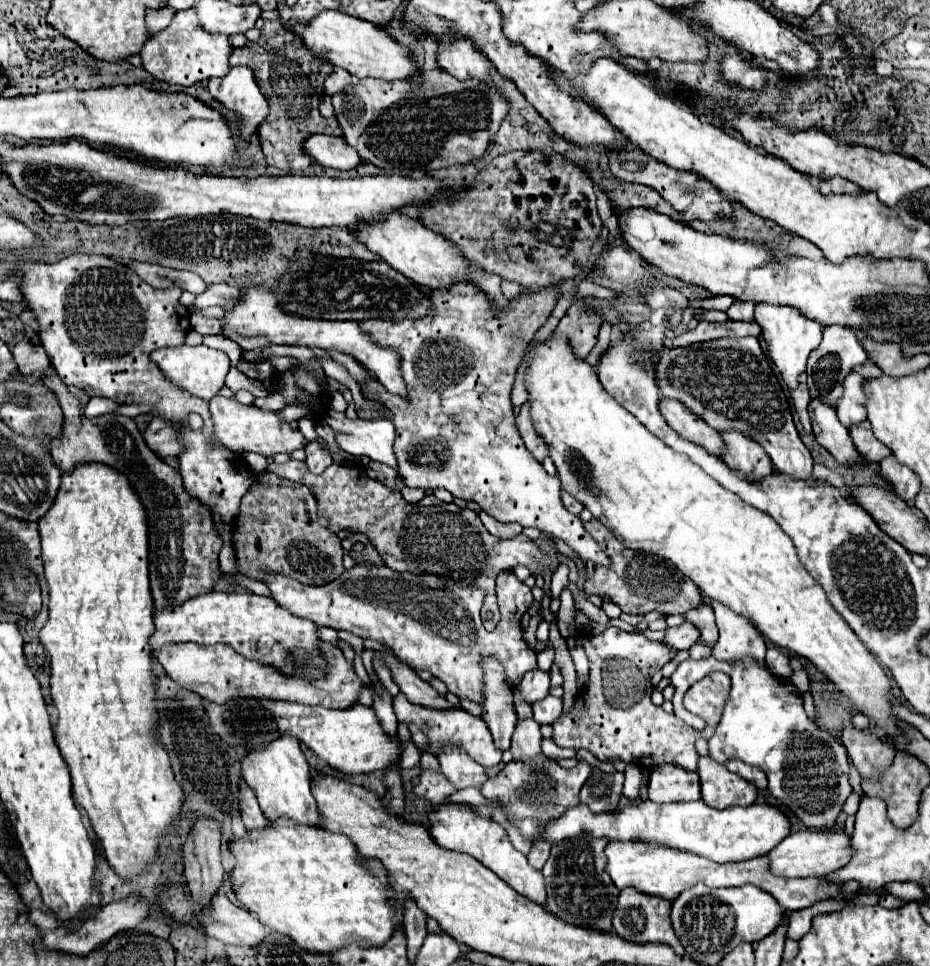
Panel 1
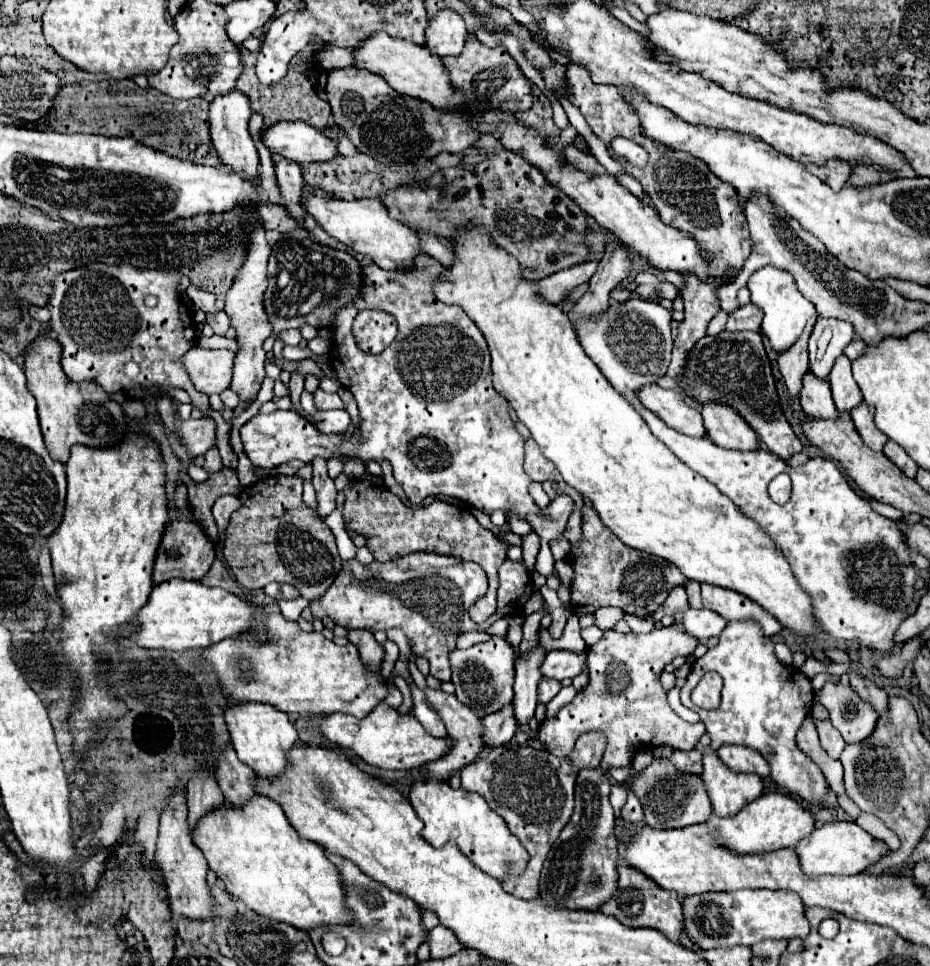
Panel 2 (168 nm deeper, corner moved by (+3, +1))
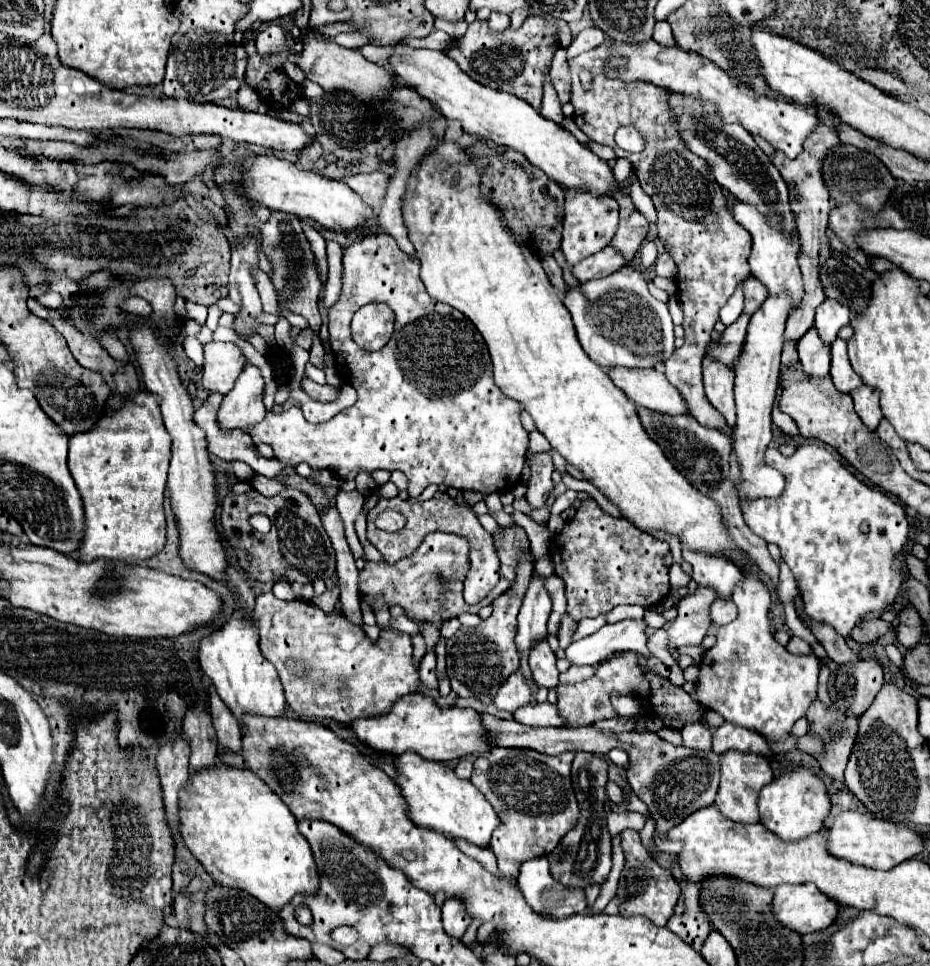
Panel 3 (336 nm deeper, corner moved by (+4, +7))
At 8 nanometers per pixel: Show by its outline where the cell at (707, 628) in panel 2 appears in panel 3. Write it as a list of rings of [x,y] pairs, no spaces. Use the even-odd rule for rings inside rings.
[[[717,599],[711,605],[711,619],[717,625],[727,625],[735,617],[737,617],[737,611],[735,611],[735,603],[731,599]]]

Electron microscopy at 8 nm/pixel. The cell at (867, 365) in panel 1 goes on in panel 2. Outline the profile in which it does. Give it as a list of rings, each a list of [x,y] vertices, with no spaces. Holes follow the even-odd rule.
[[[854,339],[846,349],[844,349],[844,355],[850,359],[850,361],[856,361],[858,357],[862,357],[864,355],[864,351],[866,351],[866,345],[864,345],[864,341],[860,341],[860,339]]]

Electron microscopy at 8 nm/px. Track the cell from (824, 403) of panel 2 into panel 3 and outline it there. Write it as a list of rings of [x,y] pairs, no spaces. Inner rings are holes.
[[[811,327],[801,339],[799,339],[799,359],[807,375],[813,377],[825,377],[829,375],[831,367],[831,353],[829,347],[819,339],[819,333],[815,327]]]

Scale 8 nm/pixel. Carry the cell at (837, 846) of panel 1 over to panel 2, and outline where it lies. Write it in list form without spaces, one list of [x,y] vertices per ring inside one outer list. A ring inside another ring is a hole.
[[[832,821],[832,823],[824,823],[822,827],[814,829],[814,833],[798,841],[794,851],[798,855],[802,873],[806,873],[808,877],[812,875],[856,875],[868,865],[876,863],[880,855],[884,855],[886,845],[882,845],[882,841],[874,839],[870,833],[860,829],[854,821]]]

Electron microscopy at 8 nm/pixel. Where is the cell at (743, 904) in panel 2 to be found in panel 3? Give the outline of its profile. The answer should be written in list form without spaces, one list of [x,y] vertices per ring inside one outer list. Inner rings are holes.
[[[813,883],[779,885],[773,899],[775,917],[791,931],[815,933],[827,929],[835,915],[839,915],[839,903],[831,903]]]

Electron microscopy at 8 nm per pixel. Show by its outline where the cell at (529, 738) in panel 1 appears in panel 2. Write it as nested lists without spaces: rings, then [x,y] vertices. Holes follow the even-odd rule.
[[[536,647],[534,651],[522,655],[516,661],[516,681],[514,681],[514,717],[518,721],[518,727],[526,727],[528,721],[534,717],[534,709],[538,705],[536,691],[540,683],[538,667],[544,659],[546,651],[542,647]]]

